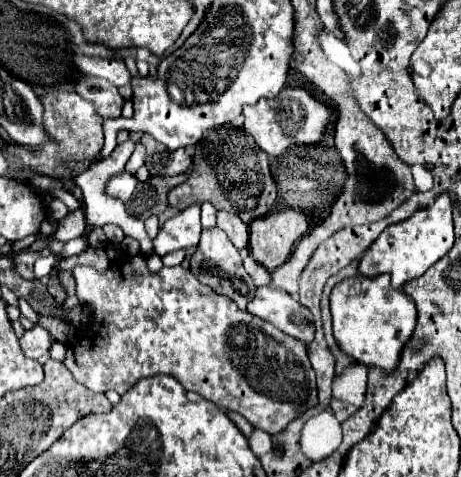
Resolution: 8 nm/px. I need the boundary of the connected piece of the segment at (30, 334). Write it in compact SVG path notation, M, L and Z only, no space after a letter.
M34 325L30 331L26 331L20 339L20 345L22 345L22 351L24 355L32 357L32 359L40 359L44 353L48 353L50 345L52 345L52 335L40 327L40 325Z

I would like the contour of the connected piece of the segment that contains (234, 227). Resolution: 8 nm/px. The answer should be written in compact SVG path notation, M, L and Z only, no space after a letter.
M218 211L218 227L228 235L236 249L250 247L250 229L248 225L234 213Z

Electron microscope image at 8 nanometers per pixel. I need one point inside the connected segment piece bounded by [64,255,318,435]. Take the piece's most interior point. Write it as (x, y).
(144, 324)

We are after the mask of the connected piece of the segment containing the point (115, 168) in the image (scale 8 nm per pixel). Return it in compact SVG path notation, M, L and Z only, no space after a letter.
M130 139L124 141L124 143L118 143L116 149L114 149L106 159L102 159L102 161L96 163L96 165L92 165L84 175L78 175L78 177L76 177L76 185L78 185L78 187L82 189L82 193L84 193L86 221L88 221L90 227L102 227L102 225L106 225L106 223L120 225L126 237L132 237L132 239L140 241L140 247L142 247L142 253L144 253L144 255L152 255L152 239L146 235L144 223L138 221L138 219L134 219L134 217L130 217L130 215L126 213L124 203L122 203L120 199L106 195L106 185L108 185L110 177L114 177L114 175L118 175L118 173L124 171L124 165L126 165L126 161L130 159L132 151L134 151L134 143L132 143Z

